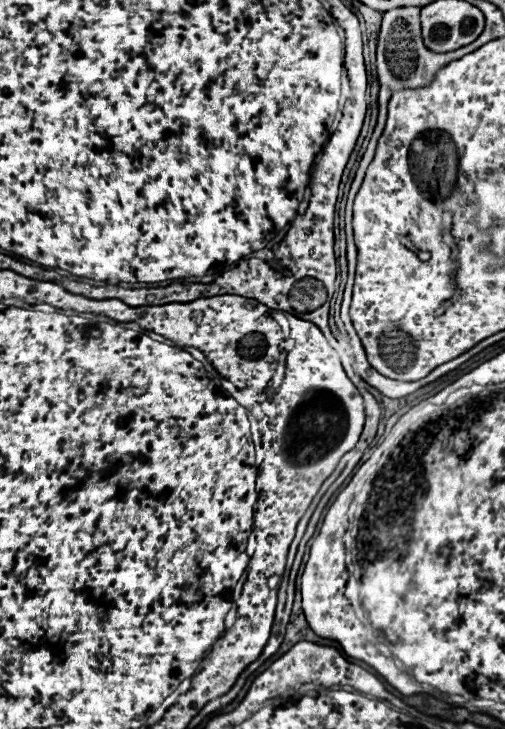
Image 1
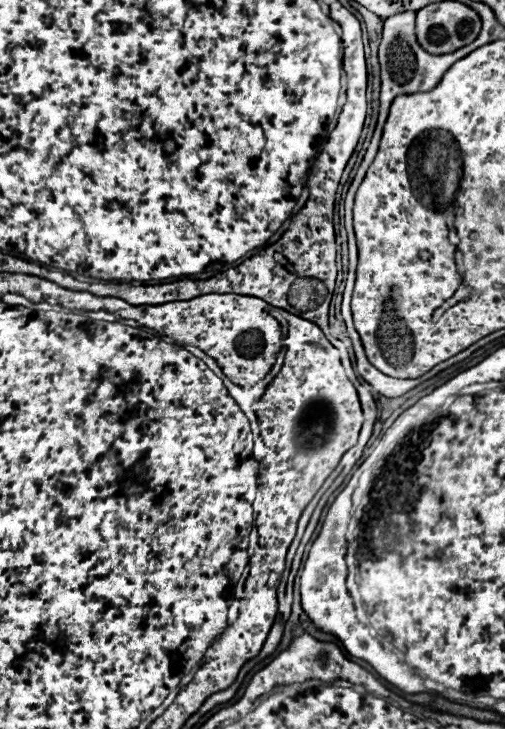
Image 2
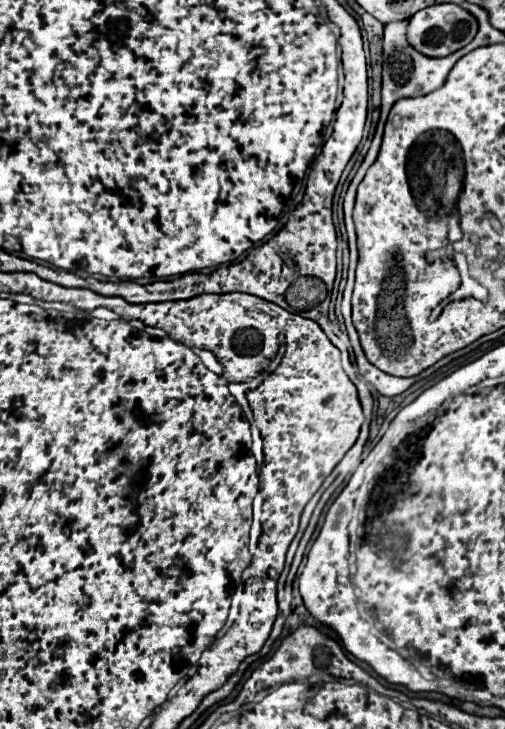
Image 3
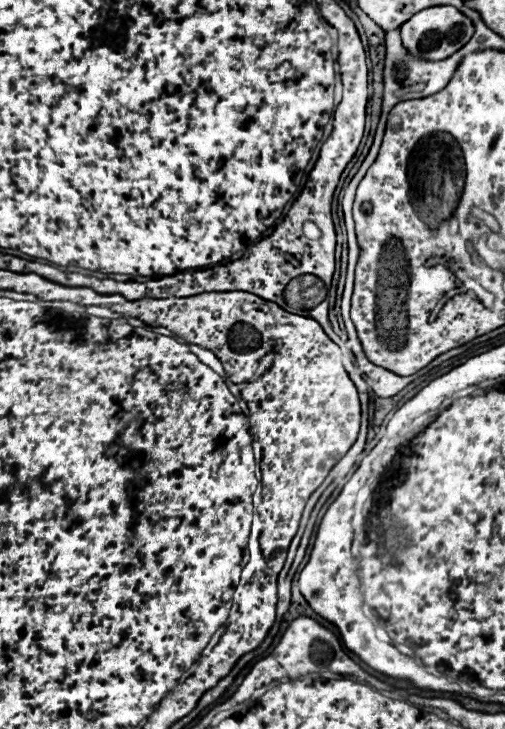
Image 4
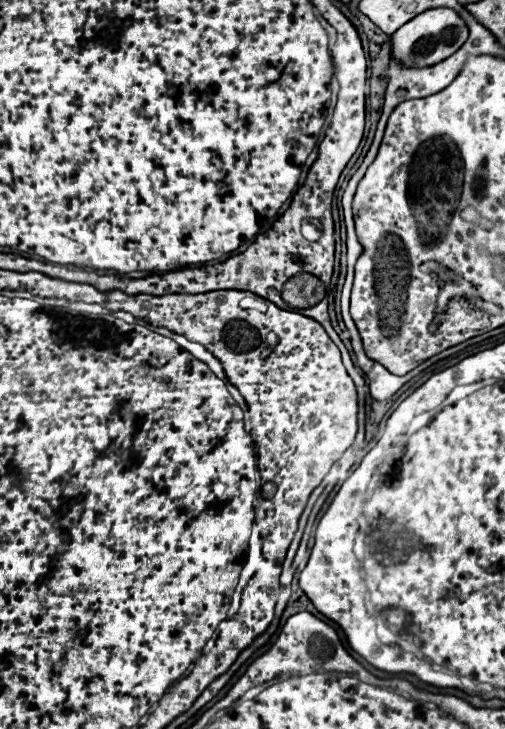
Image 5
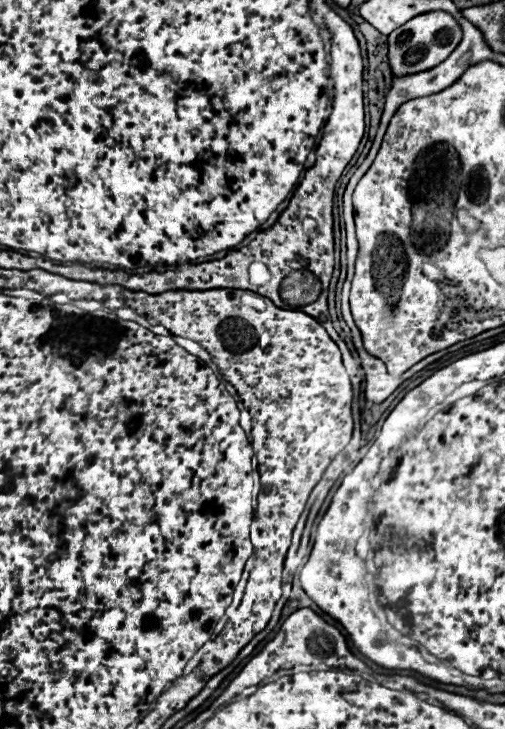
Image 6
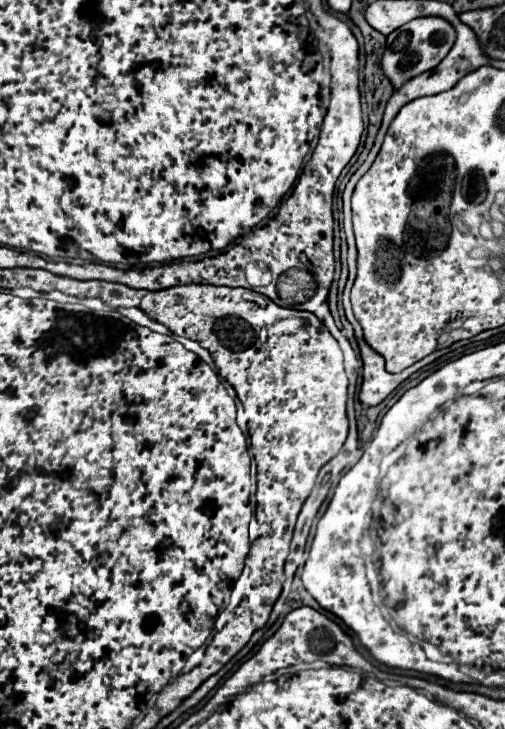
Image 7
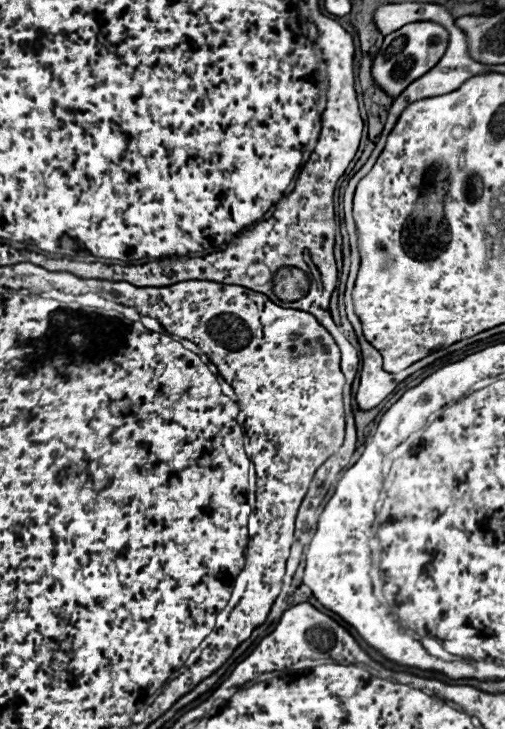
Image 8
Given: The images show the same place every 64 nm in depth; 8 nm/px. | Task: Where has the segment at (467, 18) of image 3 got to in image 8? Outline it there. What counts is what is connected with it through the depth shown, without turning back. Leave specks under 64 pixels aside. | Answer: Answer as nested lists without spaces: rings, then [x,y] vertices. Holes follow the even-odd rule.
[[[422,20],[422,22],[412,22],[402,26],[400,30],[386,36],[378,56],[374,58],[372,64],[374,82],[380,88],[384,88],[392,98],[396,98],[412,80],[420,78],[422,74],[434,68],[434,64],[444,56],[448,48],[448,40],[450,40],[448,30],[438,22]]]

